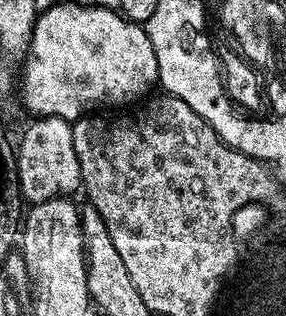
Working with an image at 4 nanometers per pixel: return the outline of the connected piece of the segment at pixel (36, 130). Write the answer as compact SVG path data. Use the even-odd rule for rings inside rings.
M56 116L38 117L26 128L16 151L19 185L26 197L33 200L54 199L69 190L82 187L80 163L73 148L72 123Z

